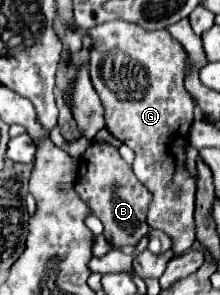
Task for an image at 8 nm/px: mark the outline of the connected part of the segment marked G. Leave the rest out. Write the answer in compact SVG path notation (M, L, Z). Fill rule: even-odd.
M124 21L96 25L88 35L92 39L88 67L92 67L92 85L106 109L106 129L136 153L134 173L152 193L150 229L162 229L172 239L174 255L182 255L196 241L196 181L188 179L182 153L194 121L194 101L184 89L186 51L168 31L144 31ZM114 53L124 53L130 59L114 59Z

